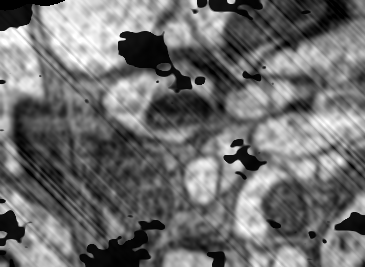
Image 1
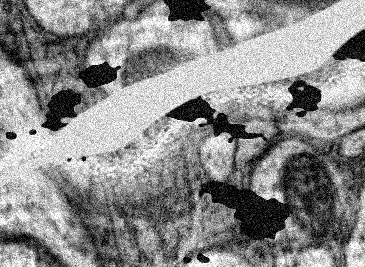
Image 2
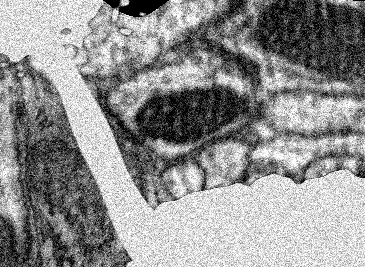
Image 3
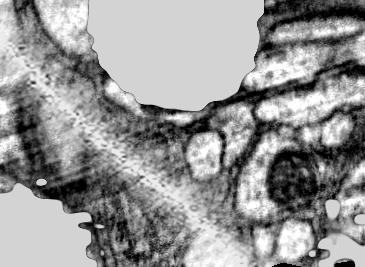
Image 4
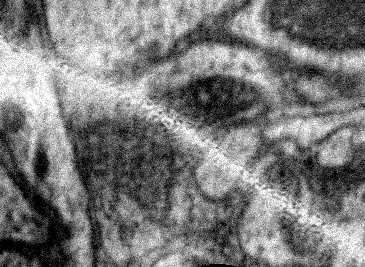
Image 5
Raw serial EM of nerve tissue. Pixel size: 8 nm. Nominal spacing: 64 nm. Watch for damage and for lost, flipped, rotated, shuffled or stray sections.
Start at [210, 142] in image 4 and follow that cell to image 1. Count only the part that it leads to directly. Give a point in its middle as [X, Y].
[201, 177]

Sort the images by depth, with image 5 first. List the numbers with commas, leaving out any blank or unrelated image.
5, 3, 2, 4, 1

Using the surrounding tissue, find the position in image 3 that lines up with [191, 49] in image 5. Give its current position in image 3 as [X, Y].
[196, 58]

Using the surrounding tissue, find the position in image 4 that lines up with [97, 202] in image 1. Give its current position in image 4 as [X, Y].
[120, 198]

